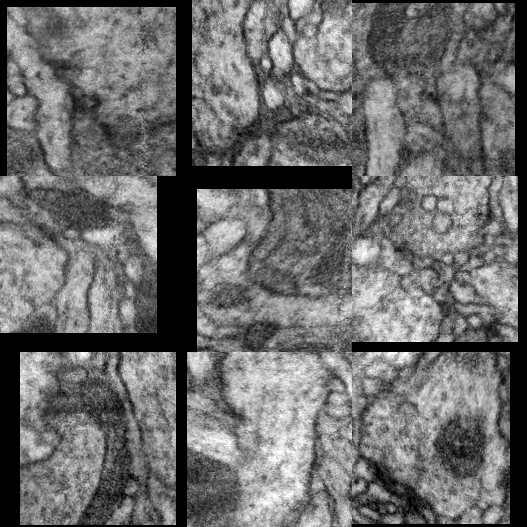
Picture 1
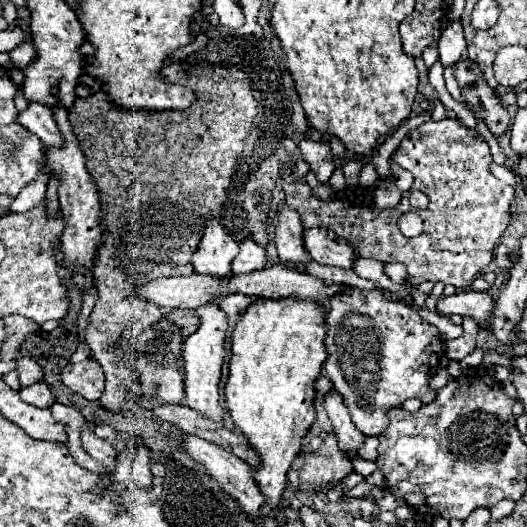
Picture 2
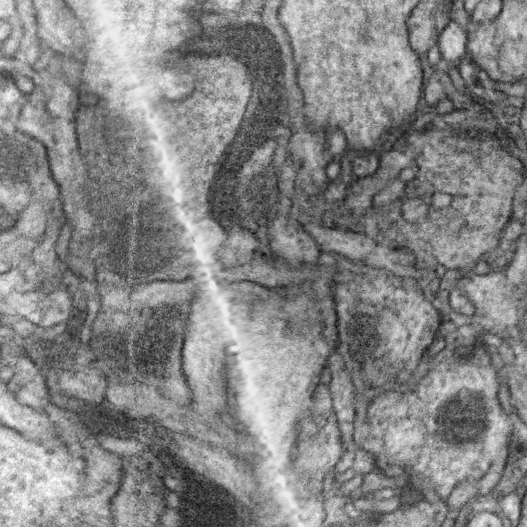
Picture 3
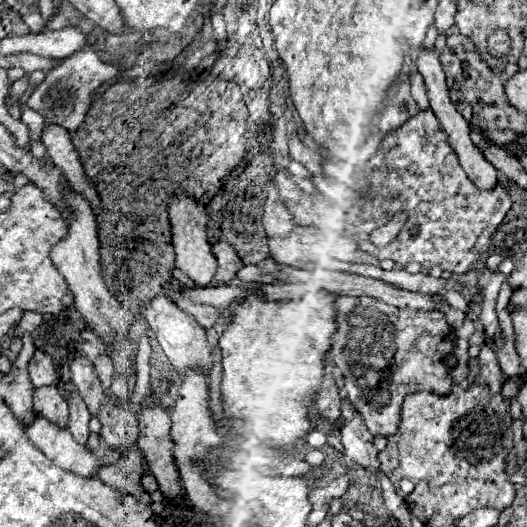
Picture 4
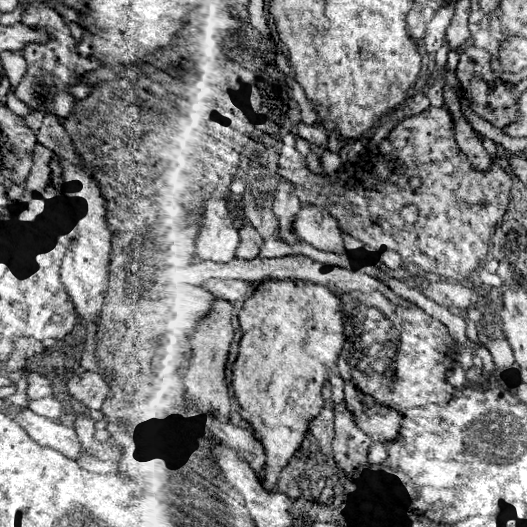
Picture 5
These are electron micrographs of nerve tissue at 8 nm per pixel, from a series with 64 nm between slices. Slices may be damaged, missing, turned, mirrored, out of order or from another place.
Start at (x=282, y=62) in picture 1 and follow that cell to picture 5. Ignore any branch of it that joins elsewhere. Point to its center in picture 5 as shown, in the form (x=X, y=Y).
(x=457, y=33)

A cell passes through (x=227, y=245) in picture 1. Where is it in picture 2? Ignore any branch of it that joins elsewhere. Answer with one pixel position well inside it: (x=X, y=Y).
(x=34, y=194)

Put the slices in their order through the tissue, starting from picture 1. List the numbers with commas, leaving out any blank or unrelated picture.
1, 3, 2, 5, 4

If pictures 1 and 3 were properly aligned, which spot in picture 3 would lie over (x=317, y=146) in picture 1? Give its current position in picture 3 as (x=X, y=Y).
(x=472, y=138)

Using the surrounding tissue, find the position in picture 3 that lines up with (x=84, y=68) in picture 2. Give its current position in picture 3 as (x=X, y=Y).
(x=88, y=75)

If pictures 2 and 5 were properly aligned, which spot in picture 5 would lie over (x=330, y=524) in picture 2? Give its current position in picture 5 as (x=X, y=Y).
(x=326, y=523)

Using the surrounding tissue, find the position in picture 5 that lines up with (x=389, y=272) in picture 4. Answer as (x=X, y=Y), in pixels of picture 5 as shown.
(x=388, y=267)

